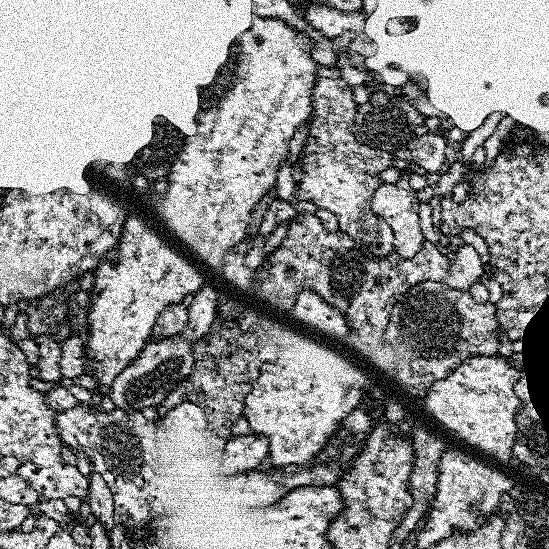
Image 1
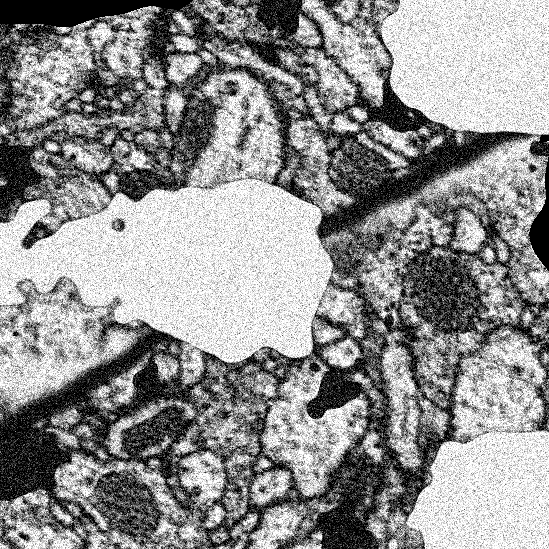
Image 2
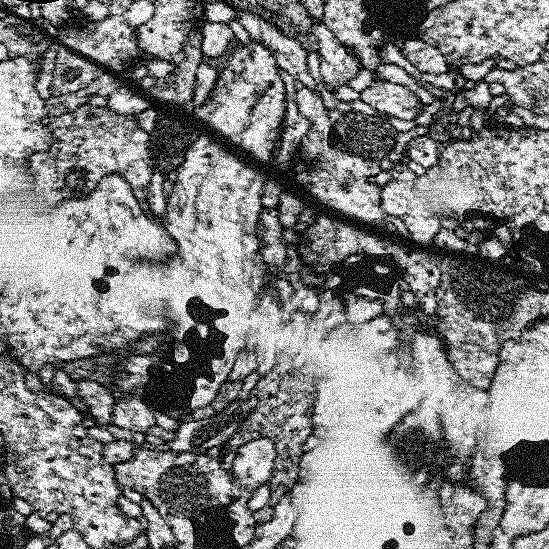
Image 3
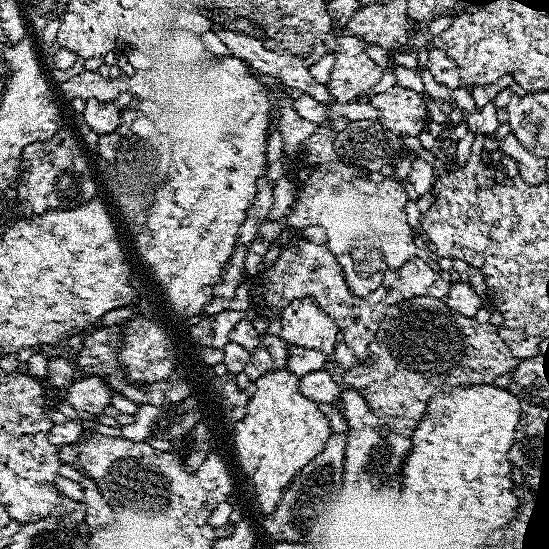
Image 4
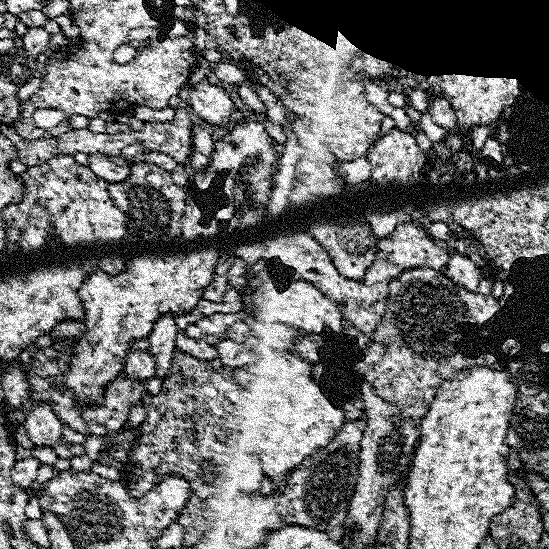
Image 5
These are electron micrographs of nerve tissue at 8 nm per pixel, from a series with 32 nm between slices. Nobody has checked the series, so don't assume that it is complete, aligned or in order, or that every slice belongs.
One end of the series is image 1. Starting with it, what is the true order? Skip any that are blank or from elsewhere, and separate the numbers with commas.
1, 2, 3, 4, 5

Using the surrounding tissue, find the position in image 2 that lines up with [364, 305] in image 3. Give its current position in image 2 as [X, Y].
[332, 327]

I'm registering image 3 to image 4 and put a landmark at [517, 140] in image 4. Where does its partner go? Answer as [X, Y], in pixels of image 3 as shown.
[516, 102]

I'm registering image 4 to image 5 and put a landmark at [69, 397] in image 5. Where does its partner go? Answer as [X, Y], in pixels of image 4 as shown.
[125, 371]

